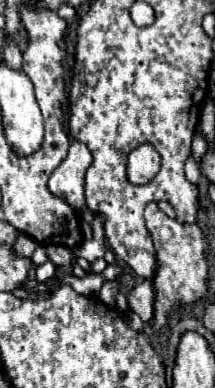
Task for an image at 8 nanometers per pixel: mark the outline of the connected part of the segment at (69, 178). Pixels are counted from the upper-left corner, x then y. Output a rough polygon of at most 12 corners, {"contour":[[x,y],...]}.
{"contour":[[73,140],[67,158],[53,170],[49,190],[75,210],[85,206],[85,170],[93,158]]}

